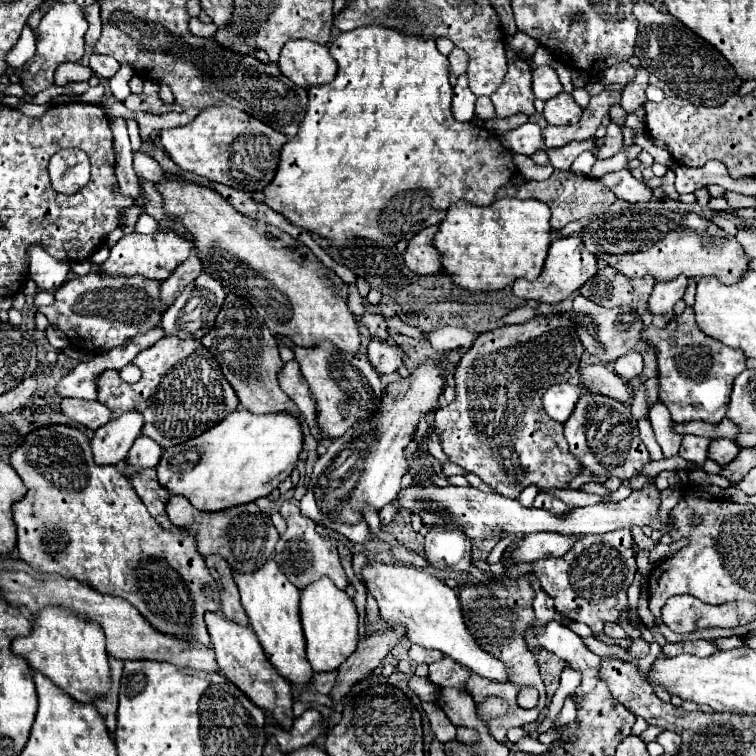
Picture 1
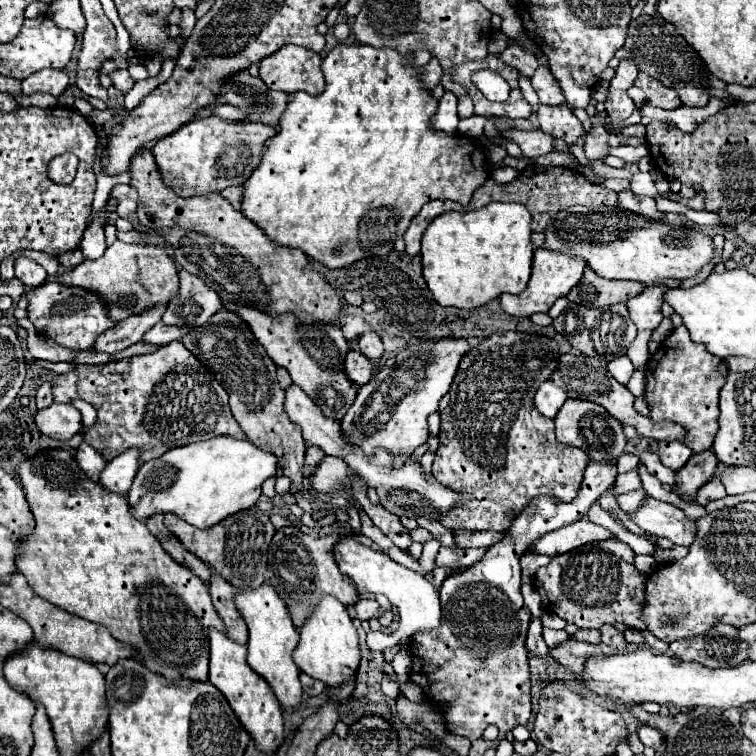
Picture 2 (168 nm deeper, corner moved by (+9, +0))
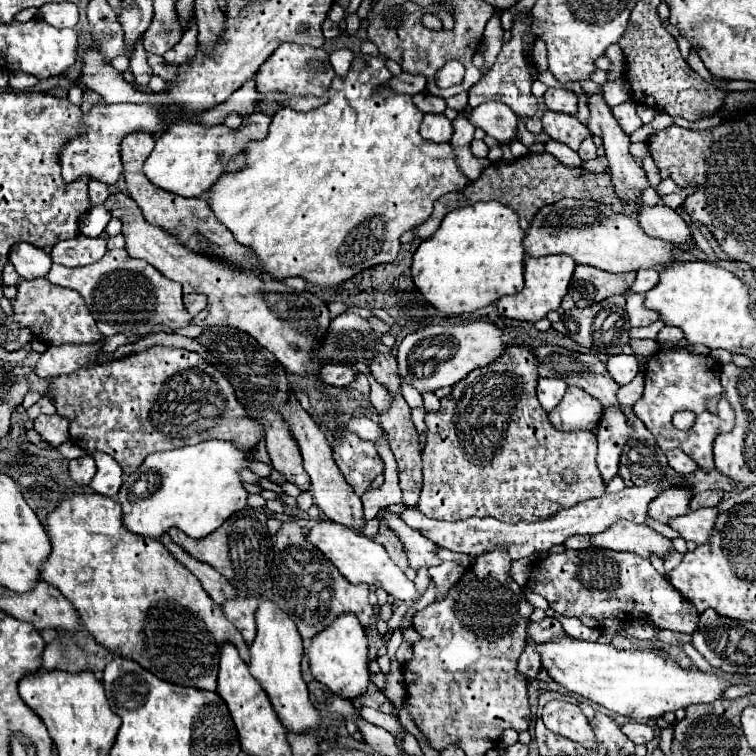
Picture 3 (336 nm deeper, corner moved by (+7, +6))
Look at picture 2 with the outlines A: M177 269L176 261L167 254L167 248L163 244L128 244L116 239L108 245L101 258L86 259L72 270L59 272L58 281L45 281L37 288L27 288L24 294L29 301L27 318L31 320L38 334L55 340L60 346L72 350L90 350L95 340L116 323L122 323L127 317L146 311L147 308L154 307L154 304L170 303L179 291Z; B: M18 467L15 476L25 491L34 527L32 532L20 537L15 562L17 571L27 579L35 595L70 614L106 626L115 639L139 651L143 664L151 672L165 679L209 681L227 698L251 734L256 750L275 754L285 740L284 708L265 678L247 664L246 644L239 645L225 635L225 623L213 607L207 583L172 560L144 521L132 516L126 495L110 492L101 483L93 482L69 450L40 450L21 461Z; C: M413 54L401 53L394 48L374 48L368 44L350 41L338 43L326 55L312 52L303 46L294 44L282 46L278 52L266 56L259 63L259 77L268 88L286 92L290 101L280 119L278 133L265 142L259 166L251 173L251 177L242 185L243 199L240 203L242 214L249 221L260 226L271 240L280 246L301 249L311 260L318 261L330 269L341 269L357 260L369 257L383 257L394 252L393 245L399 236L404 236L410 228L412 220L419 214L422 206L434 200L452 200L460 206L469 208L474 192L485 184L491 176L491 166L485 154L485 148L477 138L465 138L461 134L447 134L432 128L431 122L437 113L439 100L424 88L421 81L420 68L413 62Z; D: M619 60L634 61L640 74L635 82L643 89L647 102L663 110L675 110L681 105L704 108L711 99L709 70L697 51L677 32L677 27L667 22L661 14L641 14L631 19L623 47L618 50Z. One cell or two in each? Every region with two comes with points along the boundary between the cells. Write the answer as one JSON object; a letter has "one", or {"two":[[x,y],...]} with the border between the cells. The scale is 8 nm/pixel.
{"A":{"two":[[57,281],[79,285],[98,293],[105,302],[110,318],[115,323]]},"B":{"two":[[223,631],[214,626],[207,630],[209,644],[208,680]]},"C":{"two":[[323,54],[320,66],[324,79],[322,91],[313,95],[299,90],[290,95]]},"D":{"two":[[640,73],[642,72],[658,79],[664,85],[670,87],[682,104]]}}

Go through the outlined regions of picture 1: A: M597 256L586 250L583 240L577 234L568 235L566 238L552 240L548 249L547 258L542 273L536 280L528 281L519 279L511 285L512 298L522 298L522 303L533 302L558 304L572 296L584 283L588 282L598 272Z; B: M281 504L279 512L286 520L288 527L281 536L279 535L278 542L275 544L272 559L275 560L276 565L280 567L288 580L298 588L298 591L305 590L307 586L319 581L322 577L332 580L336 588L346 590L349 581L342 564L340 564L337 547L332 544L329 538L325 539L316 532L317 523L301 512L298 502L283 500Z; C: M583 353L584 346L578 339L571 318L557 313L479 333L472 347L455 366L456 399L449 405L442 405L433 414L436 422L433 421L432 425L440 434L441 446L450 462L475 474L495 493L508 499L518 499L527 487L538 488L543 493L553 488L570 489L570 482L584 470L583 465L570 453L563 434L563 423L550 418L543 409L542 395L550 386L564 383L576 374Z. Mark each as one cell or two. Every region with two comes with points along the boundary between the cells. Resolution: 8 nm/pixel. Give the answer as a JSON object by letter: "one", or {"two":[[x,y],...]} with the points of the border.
{"A":"one","B":"one","C":"one"}

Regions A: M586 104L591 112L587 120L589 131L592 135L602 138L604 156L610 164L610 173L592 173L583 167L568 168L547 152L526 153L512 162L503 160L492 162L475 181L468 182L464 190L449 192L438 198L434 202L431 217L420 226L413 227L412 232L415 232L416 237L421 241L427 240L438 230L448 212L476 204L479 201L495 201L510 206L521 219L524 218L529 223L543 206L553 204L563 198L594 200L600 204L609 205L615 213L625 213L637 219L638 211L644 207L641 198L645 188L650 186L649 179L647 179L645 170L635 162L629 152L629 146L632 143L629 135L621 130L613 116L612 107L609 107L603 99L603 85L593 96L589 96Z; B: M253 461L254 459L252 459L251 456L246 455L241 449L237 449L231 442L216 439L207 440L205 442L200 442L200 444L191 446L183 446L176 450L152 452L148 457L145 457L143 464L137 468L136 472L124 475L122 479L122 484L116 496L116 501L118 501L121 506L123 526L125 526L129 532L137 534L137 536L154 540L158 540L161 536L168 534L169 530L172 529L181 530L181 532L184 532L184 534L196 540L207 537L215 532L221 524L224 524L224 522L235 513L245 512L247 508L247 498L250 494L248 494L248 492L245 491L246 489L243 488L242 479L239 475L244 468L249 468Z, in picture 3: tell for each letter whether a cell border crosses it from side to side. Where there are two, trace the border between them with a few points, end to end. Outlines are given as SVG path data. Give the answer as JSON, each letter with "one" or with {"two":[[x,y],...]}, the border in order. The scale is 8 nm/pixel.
{"A":{"two":[[610,173],[609,177],[614,192],[622,201],[624,212]]},"B":"one"}

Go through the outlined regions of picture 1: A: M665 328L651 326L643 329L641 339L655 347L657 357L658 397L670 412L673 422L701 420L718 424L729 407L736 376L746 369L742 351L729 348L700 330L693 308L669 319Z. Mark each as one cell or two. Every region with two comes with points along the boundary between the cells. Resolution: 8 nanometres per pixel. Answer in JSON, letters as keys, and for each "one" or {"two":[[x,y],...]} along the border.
{"A":"one"}

